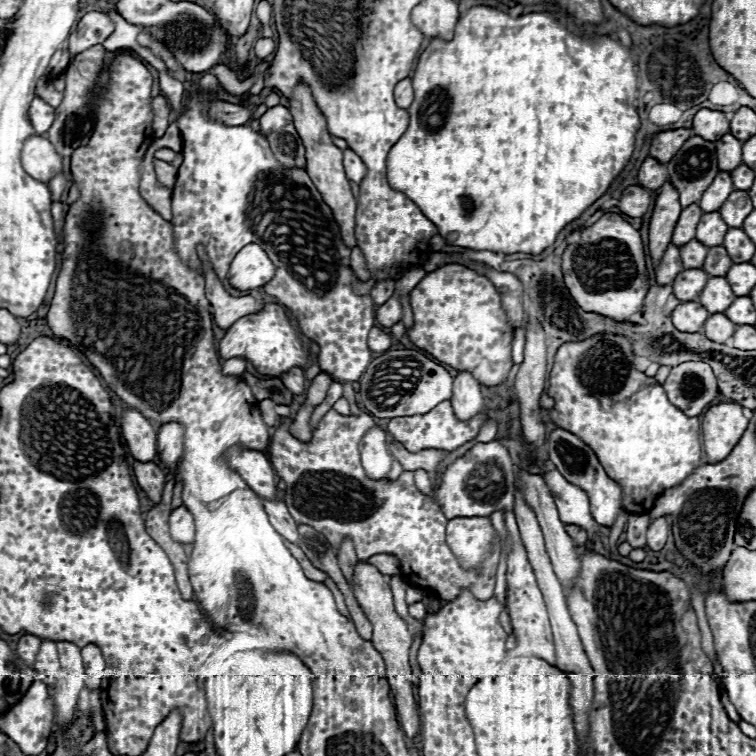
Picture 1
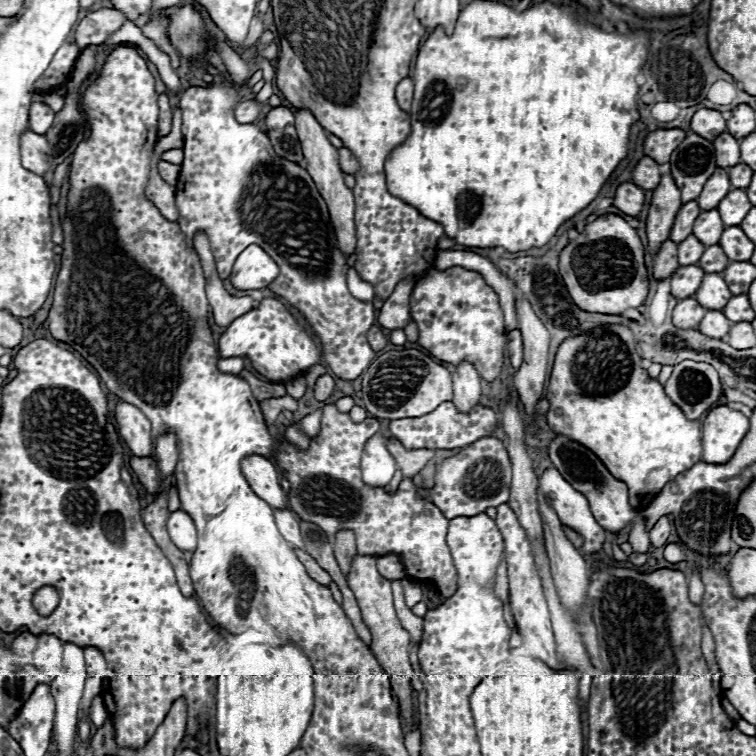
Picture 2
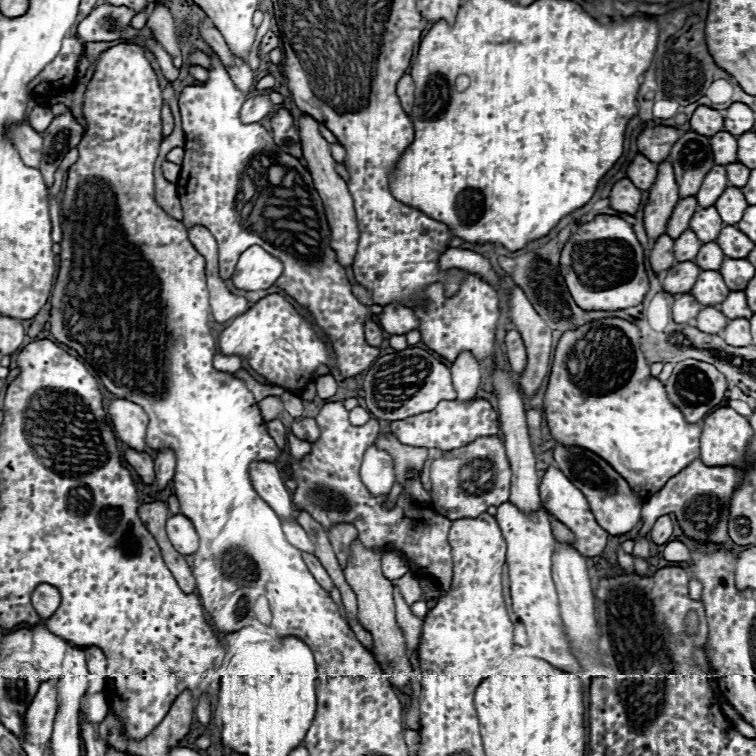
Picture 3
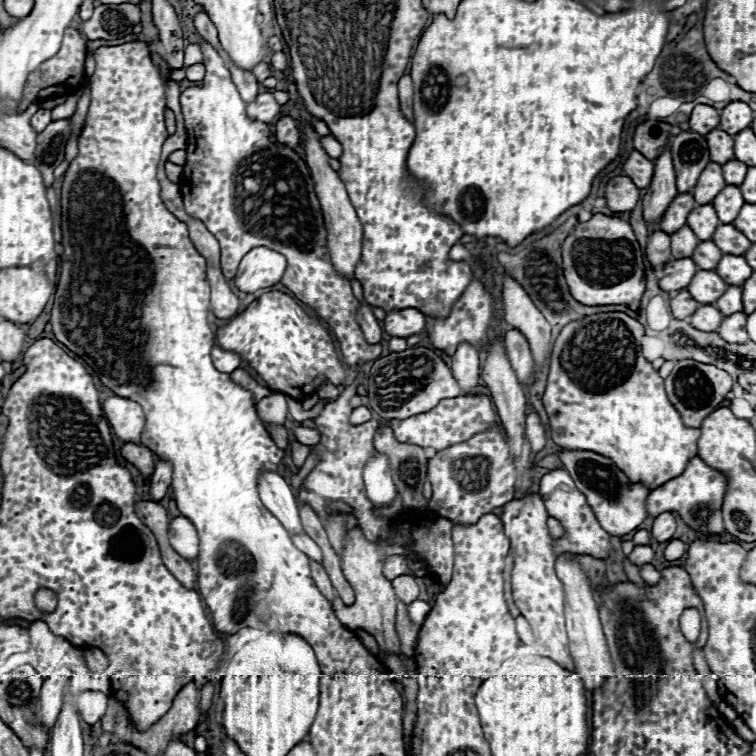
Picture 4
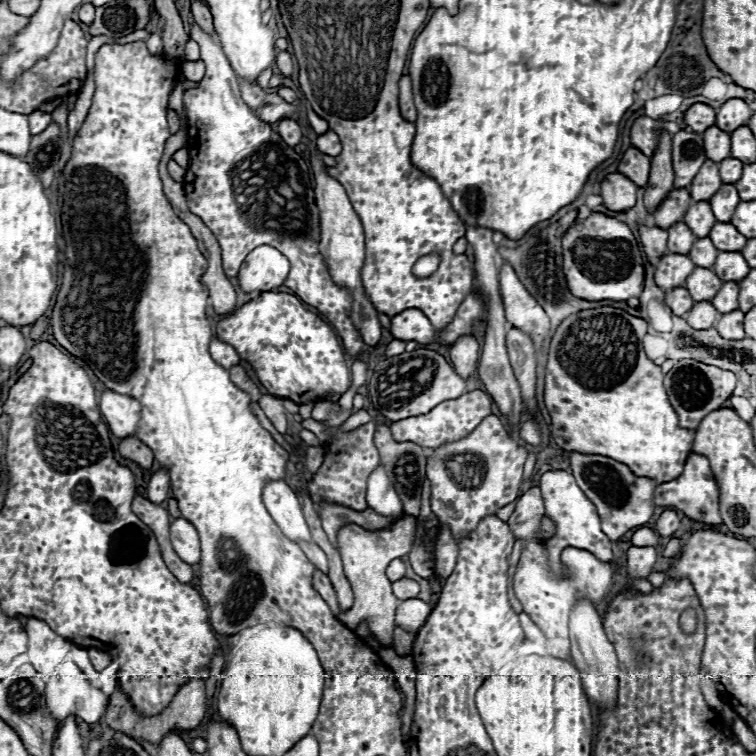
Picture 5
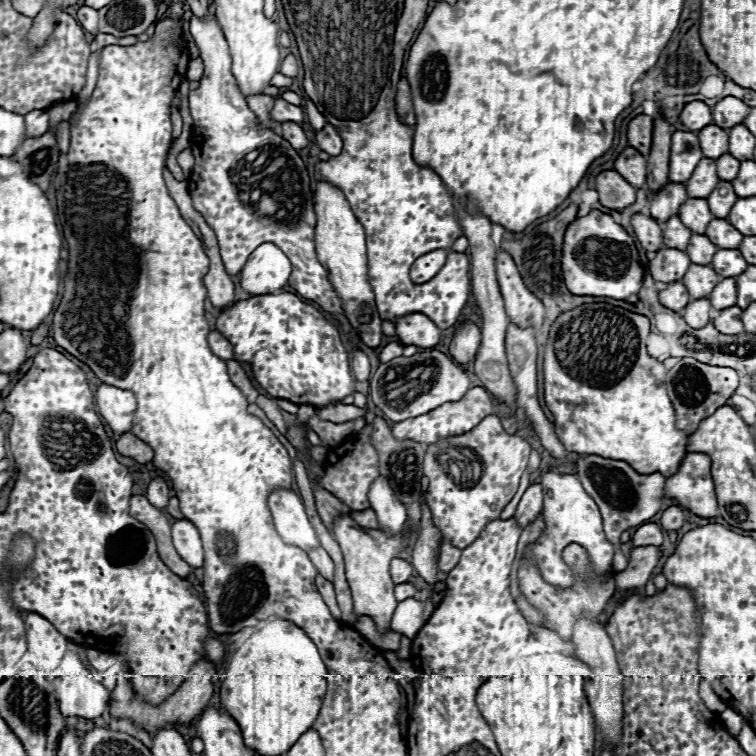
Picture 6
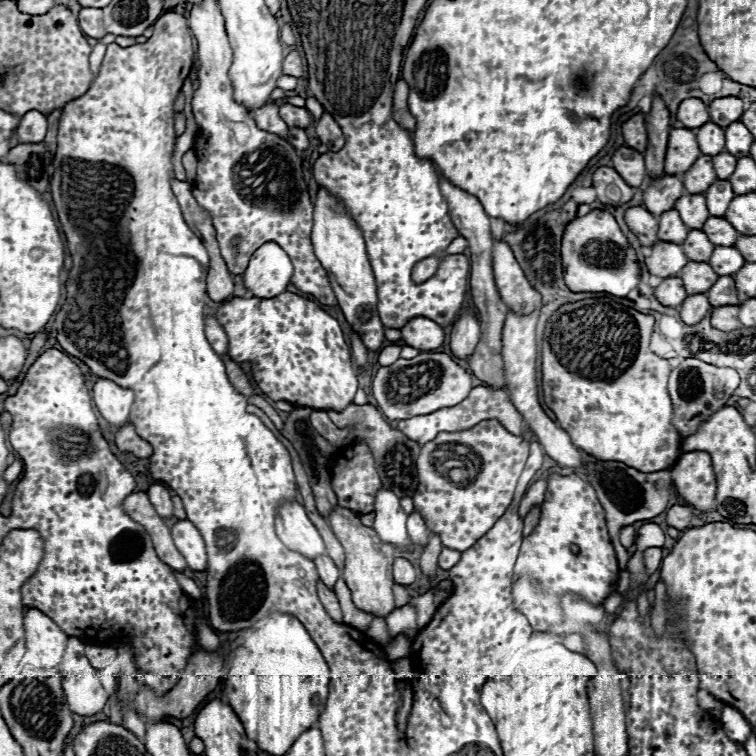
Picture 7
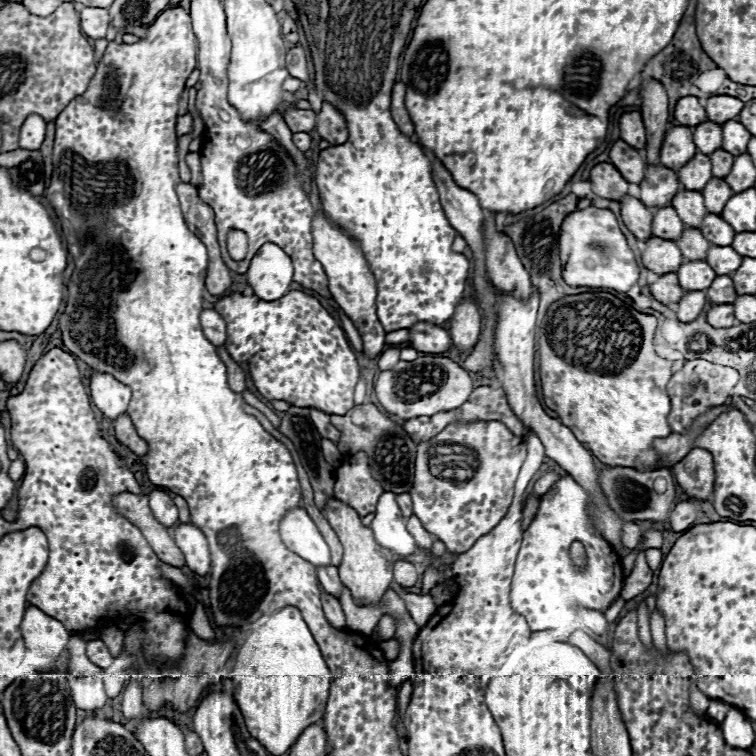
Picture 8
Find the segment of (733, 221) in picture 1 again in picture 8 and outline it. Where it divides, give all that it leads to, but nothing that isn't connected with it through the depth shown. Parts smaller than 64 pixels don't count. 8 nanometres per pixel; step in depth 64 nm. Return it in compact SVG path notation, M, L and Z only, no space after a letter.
M712 178L708 180L708 184L702 188L702 196L704 196L704 206L708 212L712 214L720 214L724 204L728 202L728 198L734 192L728 188L728 184L720 178Z

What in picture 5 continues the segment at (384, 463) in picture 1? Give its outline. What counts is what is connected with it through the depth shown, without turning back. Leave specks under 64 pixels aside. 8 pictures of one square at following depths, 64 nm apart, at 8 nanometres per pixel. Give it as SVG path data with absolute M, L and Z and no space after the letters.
M378 466L370 478L368 478L368 492L366 492L366 500L368 500L368 506L378 512L380 516L386 516L390 518L392 522L400 520L404 516L404 510L402 510L402 504L400 504L400 498L398 494L394 492L386 472L382 466Z

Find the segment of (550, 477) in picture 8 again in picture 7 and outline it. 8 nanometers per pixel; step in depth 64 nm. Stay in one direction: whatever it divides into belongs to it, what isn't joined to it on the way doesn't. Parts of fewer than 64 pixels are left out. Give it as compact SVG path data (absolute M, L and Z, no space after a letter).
M542 478L542 480L538 480L538 482L534 482L528 490L526 490L526 494L524 494L524 498L522 498L522 502L520 502L520 516L524 518L526 514L528 514L528 510L534 506L534 504L542 504L544 502L544 492L546 492L546 480Z

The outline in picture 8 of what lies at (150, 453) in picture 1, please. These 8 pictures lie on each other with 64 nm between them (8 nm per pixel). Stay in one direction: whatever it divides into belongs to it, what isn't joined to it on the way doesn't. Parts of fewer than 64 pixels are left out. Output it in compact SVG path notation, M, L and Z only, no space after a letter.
M94 372L92 374L90 392L92 392L92 402L110 420L114 420L126 412L130 396L132 396L130 388L120 384L114 376L108 376L108 372Z

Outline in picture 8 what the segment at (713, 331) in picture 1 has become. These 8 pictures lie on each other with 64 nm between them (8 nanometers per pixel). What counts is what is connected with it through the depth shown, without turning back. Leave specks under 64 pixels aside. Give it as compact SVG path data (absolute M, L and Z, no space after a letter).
M684 292L684 296L674 304L676 318L680 322L692 322L704 310L706 294L704 292Z

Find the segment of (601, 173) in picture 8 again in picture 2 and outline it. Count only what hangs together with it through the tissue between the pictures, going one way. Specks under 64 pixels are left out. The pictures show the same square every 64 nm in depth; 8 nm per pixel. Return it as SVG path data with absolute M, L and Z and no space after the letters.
M624 182L616 188L614 206L628 216L638 216L644 204L644 190L632 182Z

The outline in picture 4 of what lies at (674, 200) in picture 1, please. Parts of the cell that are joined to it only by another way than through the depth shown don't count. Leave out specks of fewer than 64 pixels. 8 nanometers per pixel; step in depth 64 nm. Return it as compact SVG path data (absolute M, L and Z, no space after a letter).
M664 146L664 152L654 160L654 176L648 186L648 192L644 196L644 218L646 222L658 222L668 208L668 204L676 196L676 174L672 168L670 148Z

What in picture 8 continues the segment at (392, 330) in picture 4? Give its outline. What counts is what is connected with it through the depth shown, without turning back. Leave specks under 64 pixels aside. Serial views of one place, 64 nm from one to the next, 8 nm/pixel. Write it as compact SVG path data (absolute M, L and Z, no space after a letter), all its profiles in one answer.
M420 322L420 324L412 326L410 328L410 338L412 338L410 344L418 352L426 352L426 354L442 354L442 352L454 348L450 332L446 332L440 326L426 324L426 322Z

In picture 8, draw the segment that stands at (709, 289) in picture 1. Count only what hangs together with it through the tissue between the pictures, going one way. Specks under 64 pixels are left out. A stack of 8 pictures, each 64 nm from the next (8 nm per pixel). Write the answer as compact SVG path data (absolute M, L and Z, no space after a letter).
M702 260L684 262L676 274L684 290L706 290L716 278L716 272Z

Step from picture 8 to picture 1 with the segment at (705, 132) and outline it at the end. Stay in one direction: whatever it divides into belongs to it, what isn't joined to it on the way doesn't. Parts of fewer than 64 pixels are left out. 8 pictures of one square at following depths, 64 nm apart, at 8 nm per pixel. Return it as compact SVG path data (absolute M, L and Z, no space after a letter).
M724 134L716 142L716 154L718 154L720 170L730 172L742 164L742 142L736 140L732 134Z

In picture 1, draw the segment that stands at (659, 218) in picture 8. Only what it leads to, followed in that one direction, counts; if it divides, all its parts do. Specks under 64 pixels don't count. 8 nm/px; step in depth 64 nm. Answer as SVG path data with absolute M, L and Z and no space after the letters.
M690 240L688 244L684 244L684 248L680 248L680 258L684 268L702 268L706 254L708 254L708 248L698 240Z

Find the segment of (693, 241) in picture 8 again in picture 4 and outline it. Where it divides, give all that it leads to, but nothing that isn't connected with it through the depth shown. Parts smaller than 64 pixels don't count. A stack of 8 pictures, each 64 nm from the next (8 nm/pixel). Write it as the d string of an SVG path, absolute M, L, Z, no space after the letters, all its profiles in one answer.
M712 240L700 242L696 246L696 252L692 254L692 260L702 270L714 270L716 264L720 262L720 258L722 258L722 252L720 252L720 248L716 248L716 244Z

